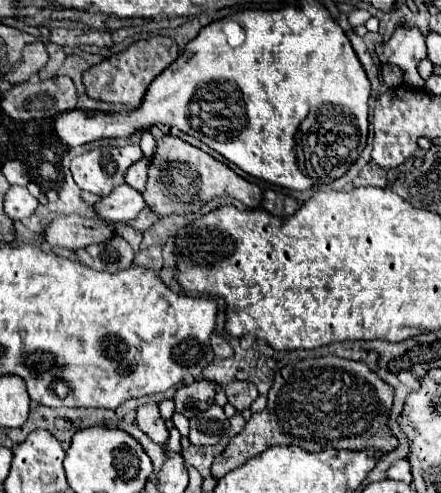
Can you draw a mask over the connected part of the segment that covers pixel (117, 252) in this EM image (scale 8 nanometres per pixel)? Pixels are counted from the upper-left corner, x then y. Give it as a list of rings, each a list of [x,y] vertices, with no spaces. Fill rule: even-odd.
[[[111,238],[103,244],[87,246],[75,252],[83,264],[103,272],[119,272],[131,266],[133,262],[133,248],[125,238]]]

